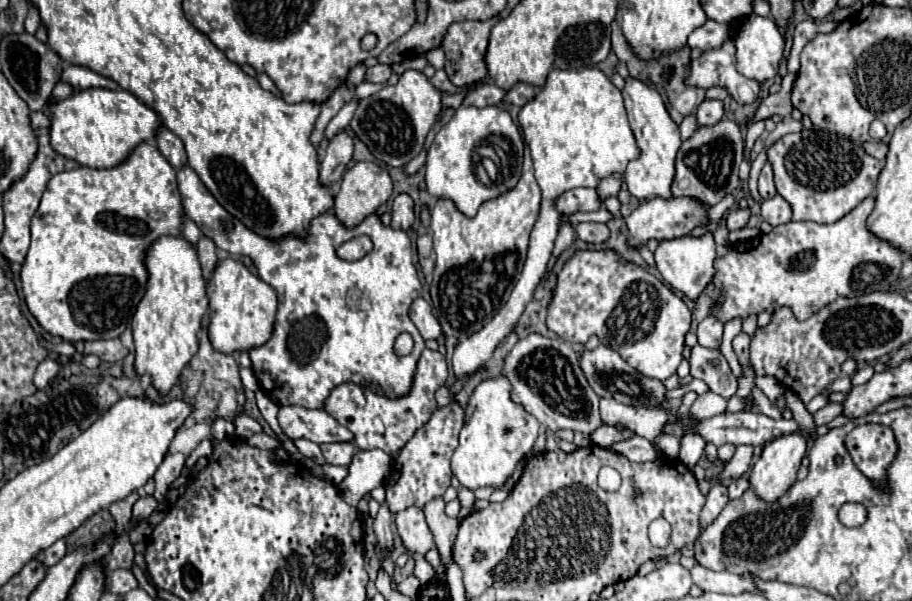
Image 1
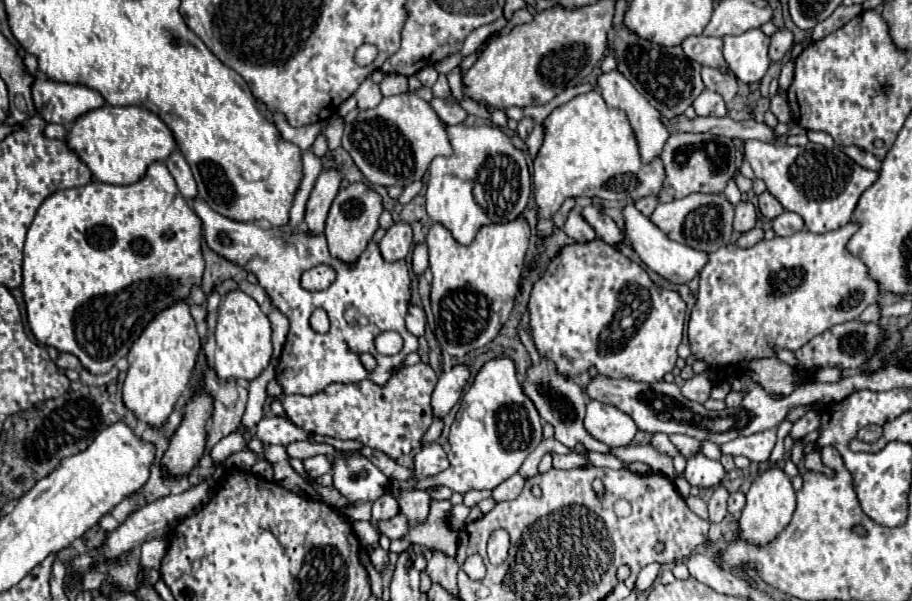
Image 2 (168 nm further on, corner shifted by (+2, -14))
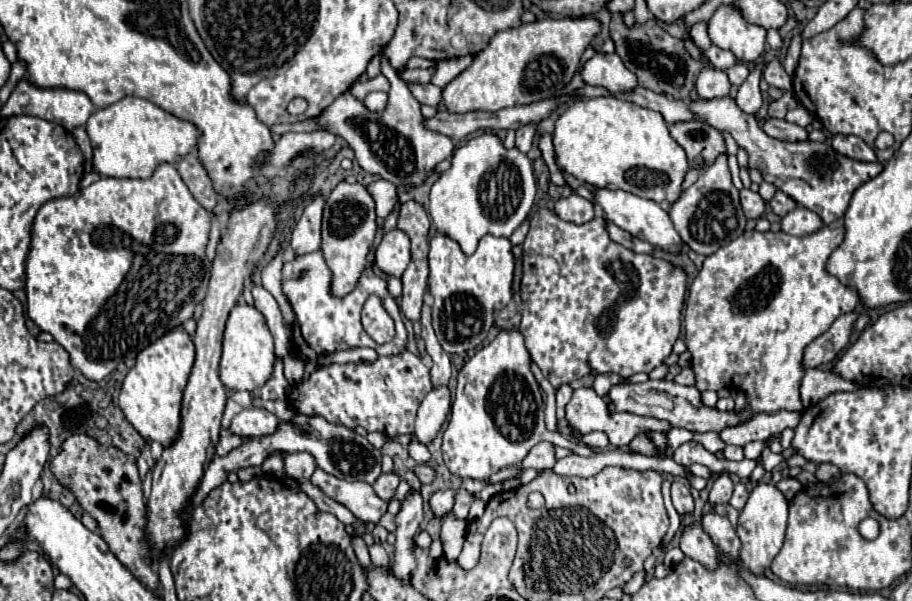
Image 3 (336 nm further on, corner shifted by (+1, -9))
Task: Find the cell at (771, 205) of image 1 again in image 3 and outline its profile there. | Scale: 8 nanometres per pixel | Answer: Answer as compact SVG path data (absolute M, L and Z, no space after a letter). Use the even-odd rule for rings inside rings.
M797 206L781 220L781 230L787 234L793 234L793 236L807 236L807 234L821 230L823 226L825 226L823 220L815 212L807 210L803 206Z

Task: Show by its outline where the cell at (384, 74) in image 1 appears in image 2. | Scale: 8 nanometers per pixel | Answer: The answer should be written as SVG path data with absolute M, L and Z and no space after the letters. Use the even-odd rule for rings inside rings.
M384 75L382 83L380 83L380 91L384 97L400 95L400 93L408 91L408 79L404 75Z

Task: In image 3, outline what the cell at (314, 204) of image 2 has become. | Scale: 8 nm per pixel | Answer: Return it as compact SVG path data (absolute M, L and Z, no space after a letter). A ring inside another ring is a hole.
M317 196L299 218L297 226L293 228L291 236L291 248L295 256L303 256L309 252L319 250L321 244L321 212L323 212L325 200Z

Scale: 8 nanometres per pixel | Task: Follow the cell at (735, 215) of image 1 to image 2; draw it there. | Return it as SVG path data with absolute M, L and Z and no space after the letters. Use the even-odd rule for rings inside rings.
M738 203L734 215L734 231L746 233L756 225L756 209L752 203Z

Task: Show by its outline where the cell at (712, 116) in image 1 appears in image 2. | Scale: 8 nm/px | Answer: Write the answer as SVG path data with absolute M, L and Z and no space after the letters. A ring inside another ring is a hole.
M704 91L696 101L694 101L694 111L698 117L724 117L726 115L726 103L716 95L714 91Z

